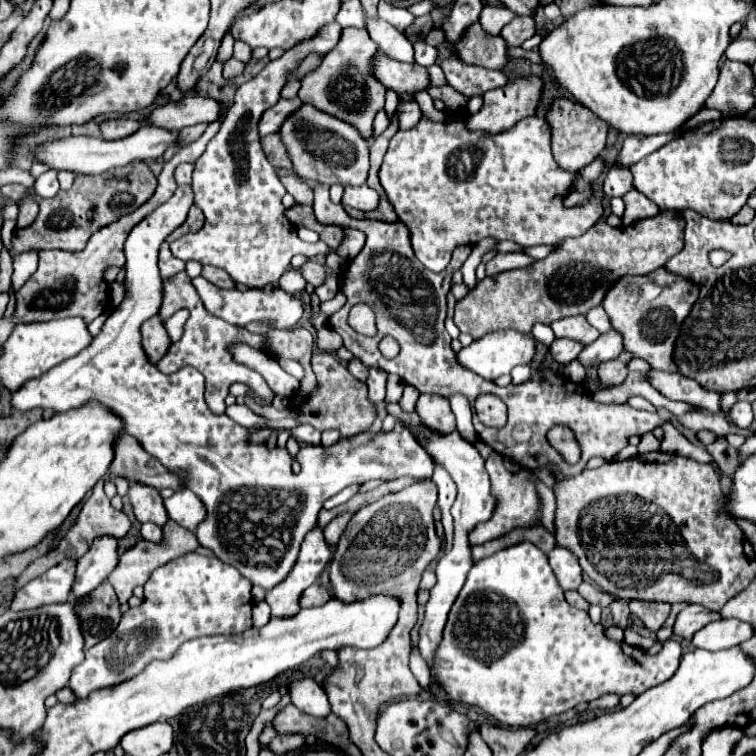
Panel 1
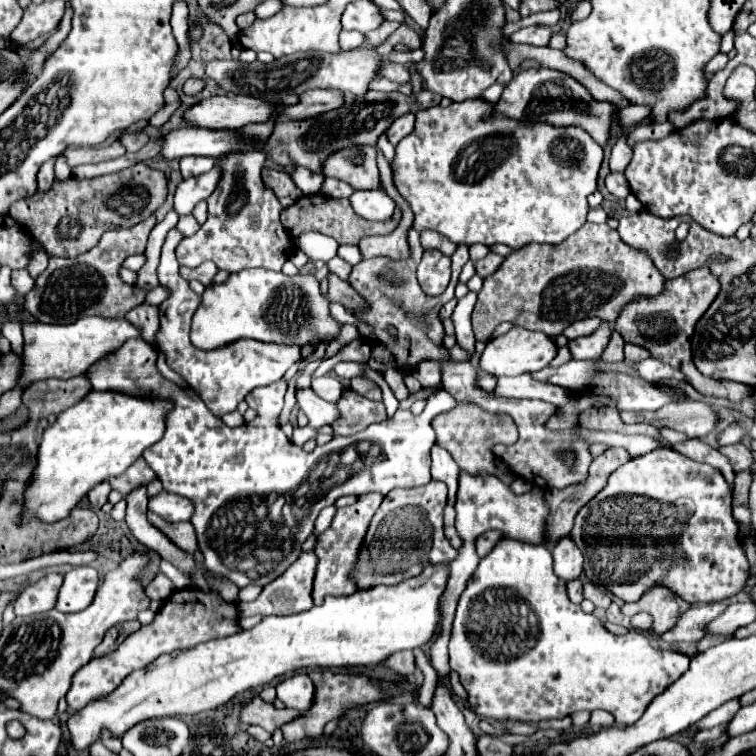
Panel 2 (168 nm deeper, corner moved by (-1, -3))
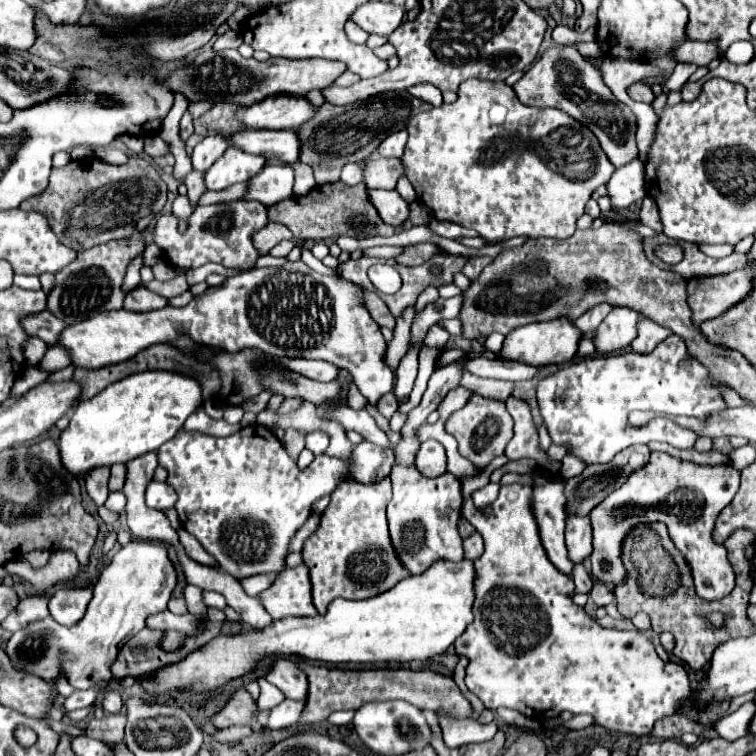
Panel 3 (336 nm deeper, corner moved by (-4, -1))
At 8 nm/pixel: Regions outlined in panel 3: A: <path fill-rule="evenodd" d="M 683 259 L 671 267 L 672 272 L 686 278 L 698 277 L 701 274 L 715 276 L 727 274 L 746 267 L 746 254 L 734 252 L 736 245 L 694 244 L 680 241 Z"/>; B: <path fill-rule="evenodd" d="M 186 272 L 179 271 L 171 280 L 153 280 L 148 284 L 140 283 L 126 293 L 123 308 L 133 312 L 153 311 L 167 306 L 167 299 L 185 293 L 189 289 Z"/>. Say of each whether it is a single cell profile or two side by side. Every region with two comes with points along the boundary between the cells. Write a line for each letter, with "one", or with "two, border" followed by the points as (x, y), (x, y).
A: two, border (698, 244), (697, 246), (700, 250), (708, 256), (715, 258), (724, 257), (734, 252)
B: two, border (139, 284), (148, 287), (166, 299)

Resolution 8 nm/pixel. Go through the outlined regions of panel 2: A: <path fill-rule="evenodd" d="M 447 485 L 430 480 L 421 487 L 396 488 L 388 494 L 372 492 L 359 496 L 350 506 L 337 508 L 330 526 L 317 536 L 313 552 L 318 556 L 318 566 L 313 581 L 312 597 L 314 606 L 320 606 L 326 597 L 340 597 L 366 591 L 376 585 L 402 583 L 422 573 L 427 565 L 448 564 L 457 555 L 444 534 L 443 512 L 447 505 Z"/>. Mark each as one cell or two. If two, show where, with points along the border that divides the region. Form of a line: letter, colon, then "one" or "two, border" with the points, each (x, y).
A: two, border (383, 496), (366, 525), (358, 556), (348, 574), (357, 590)

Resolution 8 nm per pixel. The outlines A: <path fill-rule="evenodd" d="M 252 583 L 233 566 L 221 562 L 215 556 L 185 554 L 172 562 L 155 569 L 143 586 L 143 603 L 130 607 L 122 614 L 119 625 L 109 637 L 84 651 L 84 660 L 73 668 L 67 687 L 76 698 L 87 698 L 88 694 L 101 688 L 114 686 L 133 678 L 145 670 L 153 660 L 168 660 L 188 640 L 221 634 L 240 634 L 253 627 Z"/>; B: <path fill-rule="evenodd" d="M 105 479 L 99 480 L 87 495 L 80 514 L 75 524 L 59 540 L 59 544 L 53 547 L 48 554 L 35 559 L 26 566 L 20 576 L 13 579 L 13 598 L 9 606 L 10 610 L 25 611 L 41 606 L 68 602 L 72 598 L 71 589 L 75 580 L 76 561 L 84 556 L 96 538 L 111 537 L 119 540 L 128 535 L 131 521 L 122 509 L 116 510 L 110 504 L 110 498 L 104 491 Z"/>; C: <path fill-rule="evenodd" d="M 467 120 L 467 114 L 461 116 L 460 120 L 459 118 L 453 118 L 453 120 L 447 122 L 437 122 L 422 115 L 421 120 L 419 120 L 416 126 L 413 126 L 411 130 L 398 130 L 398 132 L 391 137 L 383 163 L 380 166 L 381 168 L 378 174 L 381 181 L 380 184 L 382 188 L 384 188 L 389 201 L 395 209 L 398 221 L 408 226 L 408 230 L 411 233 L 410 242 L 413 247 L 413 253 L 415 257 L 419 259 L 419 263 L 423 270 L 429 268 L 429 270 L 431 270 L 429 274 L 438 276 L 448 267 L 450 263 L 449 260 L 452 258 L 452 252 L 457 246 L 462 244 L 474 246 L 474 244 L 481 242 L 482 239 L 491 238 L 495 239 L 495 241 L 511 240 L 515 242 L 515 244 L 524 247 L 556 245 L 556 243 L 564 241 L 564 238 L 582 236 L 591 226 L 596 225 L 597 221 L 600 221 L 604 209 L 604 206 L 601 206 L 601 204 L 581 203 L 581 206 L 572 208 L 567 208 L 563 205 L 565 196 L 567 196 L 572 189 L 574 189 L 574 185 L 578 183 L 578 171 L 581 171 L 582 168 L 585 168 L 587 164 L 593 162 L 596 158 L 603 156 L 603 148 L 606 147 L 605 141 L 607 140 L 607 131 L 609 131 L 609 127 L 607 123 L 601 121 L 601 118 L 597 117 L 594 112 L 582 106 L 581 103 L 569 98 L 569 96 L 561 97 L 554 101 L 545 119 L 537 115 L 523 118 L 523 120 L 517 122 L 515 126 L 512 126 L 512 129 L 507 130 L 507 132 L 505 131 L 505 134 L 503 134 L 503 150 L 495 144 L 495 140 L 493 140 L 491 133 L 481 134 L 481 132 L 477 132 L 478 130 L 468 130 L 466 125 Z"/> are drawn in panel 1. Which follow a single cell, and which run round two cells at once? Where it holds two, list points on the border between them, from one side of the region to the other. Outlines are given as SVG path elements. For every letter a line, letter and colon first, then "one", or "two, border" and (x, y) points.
A: one
B: two, border (75, 561), (67, 559), (56, 563), (42, 574), (30, 579), (13, 593)
C: two, border (545, 118), (551, 128), (551, 152), (554, 160), (561, 168), (577, 172)

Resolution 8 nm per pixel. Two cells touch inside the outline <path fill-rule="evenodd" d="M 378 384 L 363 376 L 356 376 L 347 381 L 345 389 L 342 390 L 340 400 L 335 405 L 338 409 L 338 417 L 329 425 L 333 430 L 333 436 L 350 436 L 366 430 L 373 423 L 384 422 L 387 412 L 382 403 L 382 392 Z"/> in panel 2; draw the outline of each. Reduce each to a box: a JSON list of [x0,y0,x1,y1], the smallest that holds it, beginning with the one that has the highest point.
[[347,376,382,402],[329,384,387,436]]

